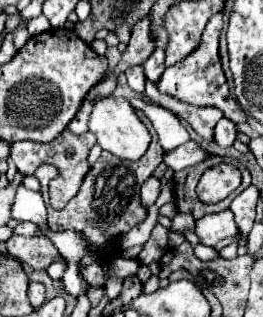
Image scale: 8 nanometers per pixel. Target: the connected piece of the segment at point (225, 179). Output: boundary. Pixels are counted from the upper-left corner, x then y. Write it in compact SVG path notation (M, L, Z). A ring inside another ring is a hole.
M216 164L206 170L198 182L198 196L202 202L220 202L230 192L234 192L242 182L240 170L232 164Z

